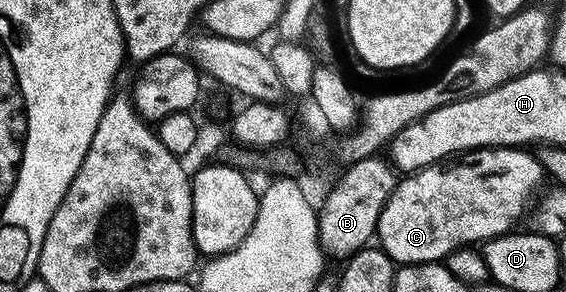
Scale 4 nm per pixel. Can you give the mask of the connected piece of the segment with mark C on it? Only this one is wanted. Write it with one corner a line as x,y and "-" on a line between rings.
483,147
477,152
475,163
454,163
458,161
450,161
445,165
435,165
433,167
425,167
422,171
415,171
407,174
405,177
399,178
398,184
394,186
394,191
388,197
388,201
384,205
384,209
380,213
380,221
376,232
377,242
389,259
393,259
395,264
409,265
412,263
437,263
445,260
447,255
451,255
454,251
458,251
461,247
471,245
481,245
487,239
496,238
498,235
504,235
511,229
517,228
518,222
522,219
522,214
531,210
532,204
535,202
536,196
539,194
538,186
544,180
544,170
539,161
537,154
528,153
529,150
519,149
515,147

